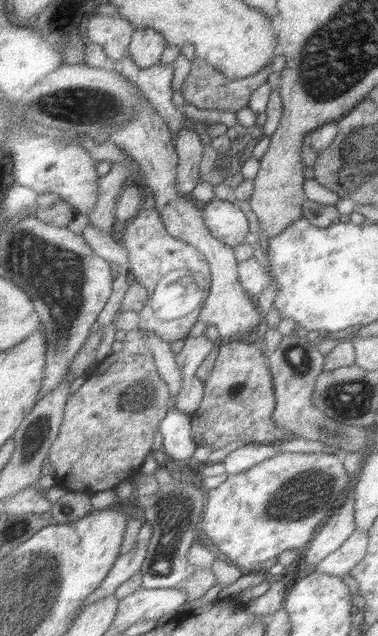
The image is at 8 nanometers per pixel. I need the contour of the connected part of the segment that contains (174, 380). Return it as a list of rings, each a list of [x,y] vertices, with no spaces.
[[[142,331],[146,337],[150,337],[150,347],[154,349],[154,353],[156,353],[156,359],[158,359],[158,367],[160,367],[160,373],[162,373],[162,377],[166,379],[166,383],[170,385],[170,393],[172,393],[172,409],[170,409],[170,415],[162,421],[162,427],[160,427],[160,437],[164,437],[164,449],[166,449],[166,453],[174,459],[174,461],[192,461],[192,457],[196,455],[196,451],[198,451],[198,443],[196,443],[196,437],[194,437],[194,415],[188,415],[186,411],[182,411],[182,409],[178,409],[176,407],[176,403],[178,403],[178,395],[180,395],[180,391],[182,391],[182,387],[184,387],[184,371],[182,371],[182,367],[178,365],[178,355],[172,351],[172,345],[168,343],[168,341],[164,341],[164,339],[160,339],[156,333],[148,333],[148,331]]]

